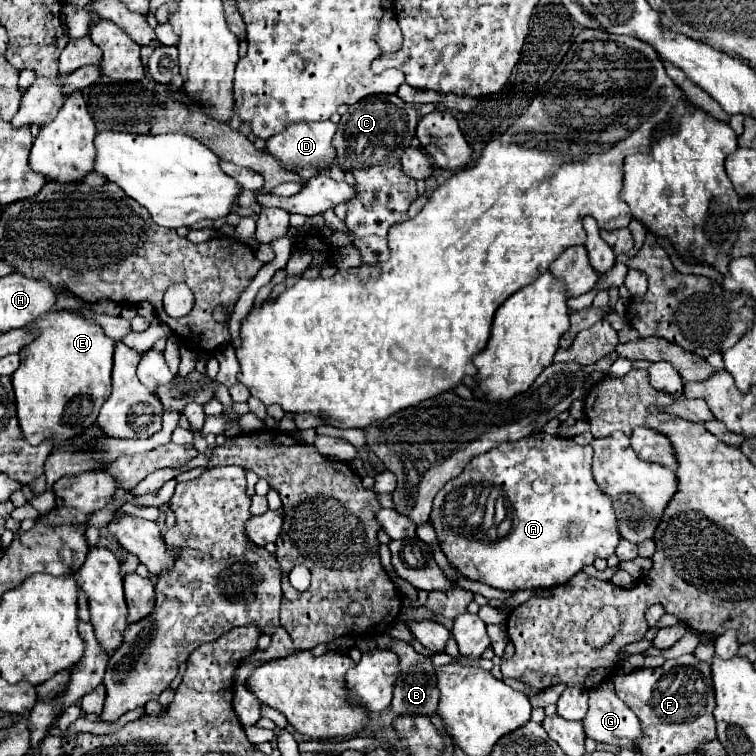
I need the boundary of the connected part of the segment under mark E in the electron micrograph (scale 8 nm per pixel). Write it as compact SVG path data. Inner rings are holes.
M50 310L36 318L34 340L20 350L20 368L12 374L16 394L18 422L24 438L38 446L42 440L52 440L62 446L66 440L80 436L96 422L102 404L108 400L112 384L114 340L108 338L102 326L84 314L86 310Z

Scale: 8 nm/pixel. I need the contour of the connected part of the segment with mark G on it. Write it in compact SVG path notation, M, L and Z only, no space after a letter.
M612 680L590 690L590 708L584 718L586 736L596 742L614 744L618 748L636 748L642 740L642 724L638 716L614 694Z

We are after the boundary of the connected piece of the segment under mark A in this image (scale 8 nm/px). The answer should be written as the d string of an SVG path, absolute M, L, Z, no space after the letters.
M546 432L531 434L528 438L522 438L518 442L514 442L514 444L498 444L498 448L492 448L492 452L484 452L480 456L474 456L474 460L470 460L470 464L466 464L466 468L462 470L462 474L456 476L454 480L448 480L448 484L444 484L444 488L436 494L434 506L432 506L430 524L436 530L436 536L440 540L442 552L446 554L446 558L450 560L450 564L460 574L464 574L470 580L478 580L478 582L484 582L484 584L494 586L498 590L504 590L504 592L532 590L532 588L540 588L540 586L566 584L584 566L594 564L596 558L608 558L608 556L612 556L614 550L616 550L616 546L618 546L618 542L622 540L622 536L618 532L616 512L612 508L612 498L606 496L598 488L598 484L596 484L596 480L592 476L592 448L590 446L578 446L572 438L550 436Z

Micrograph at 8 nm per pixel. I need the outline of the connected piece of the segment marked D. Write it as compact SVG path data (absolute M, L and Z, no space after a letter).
M330 120L324 122L298 122L290 124L284 132L266 140L266 150L276 156L282 164L294 166L303 178L310 179L320 172L328 170L328 164L334 160L334 144L332 138L336 134L336 124Z

